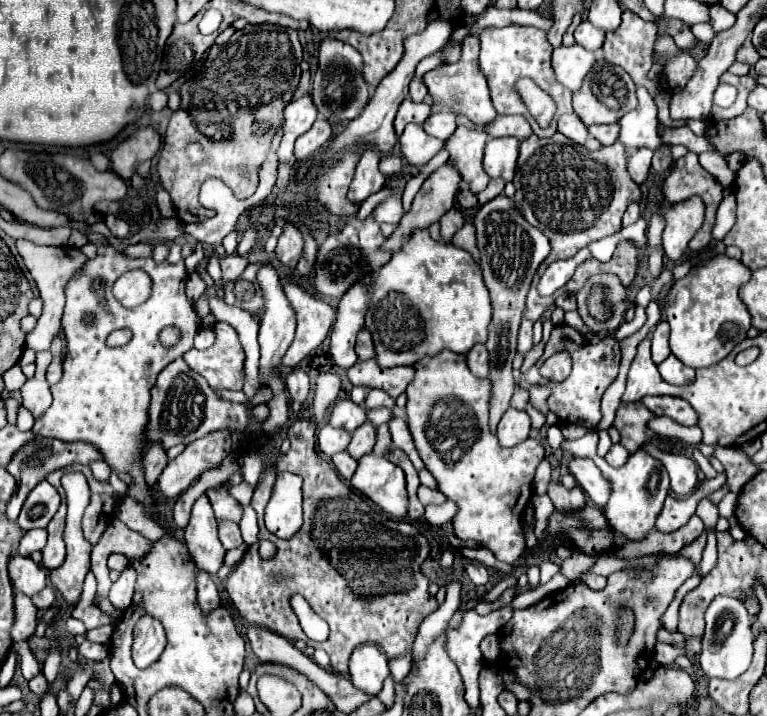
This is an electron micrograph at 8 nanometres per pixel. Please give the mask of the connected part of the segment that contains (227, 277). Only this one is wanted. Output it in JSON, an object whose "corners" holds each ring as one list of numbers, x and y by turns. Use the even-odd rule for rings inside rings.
{"corners":[[233,254,233,256,223,256,219,258,221,270,223,270,223,276,221,276,221,286,225,288,229,282,235,282,241,272,247,268,247,258,245,256,239,256,239,254]]}

